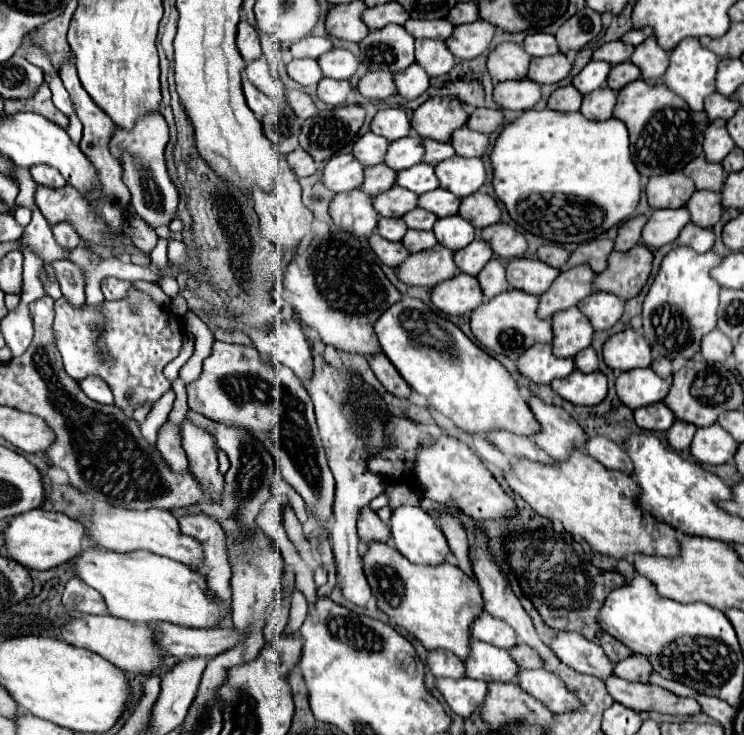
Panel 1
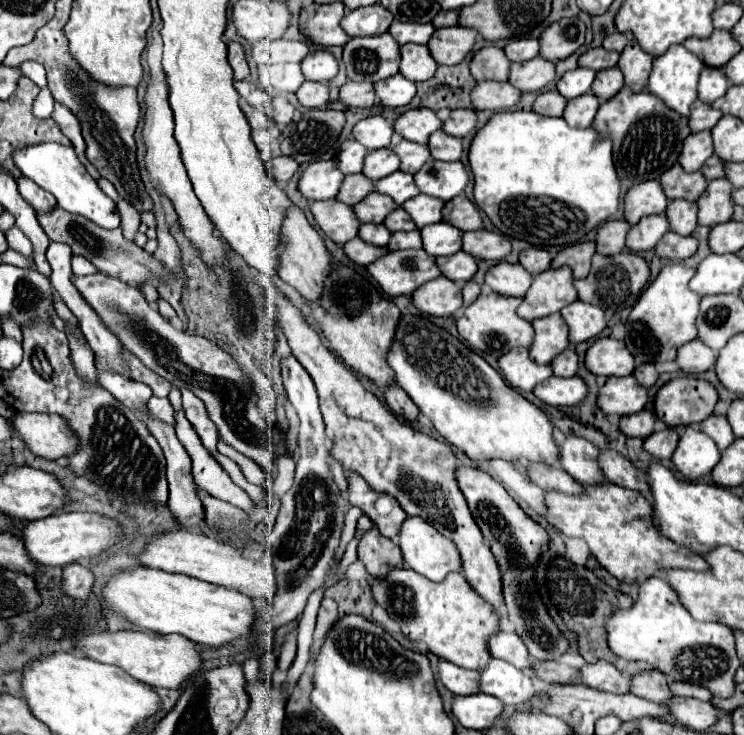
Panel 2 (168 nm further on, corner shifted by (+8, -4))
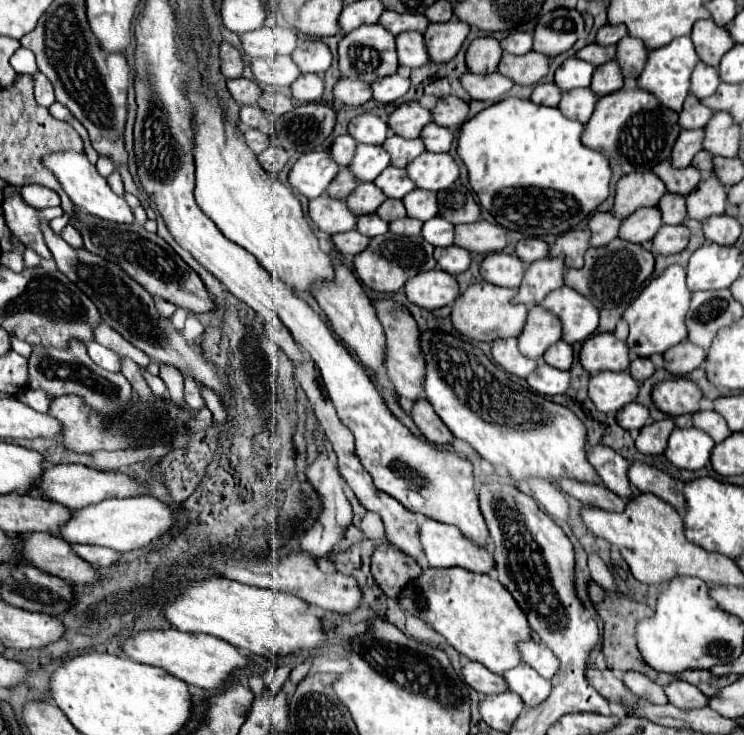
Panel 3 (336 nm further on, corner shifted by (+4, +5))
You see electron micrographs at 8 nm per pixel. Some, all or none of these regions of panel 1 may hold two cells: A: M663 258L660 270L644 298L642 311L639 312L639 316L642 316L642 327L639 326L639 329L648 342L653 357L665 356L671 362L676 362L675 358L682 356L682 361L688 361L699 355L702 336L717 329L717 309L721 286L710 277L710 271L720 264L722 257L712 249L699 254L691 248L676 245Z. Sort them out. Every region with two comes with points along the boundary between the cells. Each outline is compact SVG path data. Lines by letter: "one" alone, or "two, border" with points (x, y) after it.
A: one

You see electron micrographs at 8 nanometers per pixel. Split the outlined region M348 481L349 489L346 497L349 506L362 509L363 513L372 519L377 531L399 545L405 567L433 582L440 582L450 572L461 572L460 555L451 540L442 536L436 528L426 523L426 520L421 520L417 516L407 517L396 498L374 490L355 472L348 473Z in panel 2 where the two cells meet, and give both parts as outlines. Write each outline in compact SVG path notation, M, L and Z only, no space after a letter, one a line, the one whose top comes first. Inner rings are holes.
M355 472L348 473L348 481L346 497L349 506L362 509L363 513L372 519L377 531L396 542L400 526L407 518L396 498L374 490Z
M417 516L407 517L400 526L396 543L401 550L405 567L428 580L440 582L450 572L461 572L461 559L456 545L426 523L426 520L421 520Z

